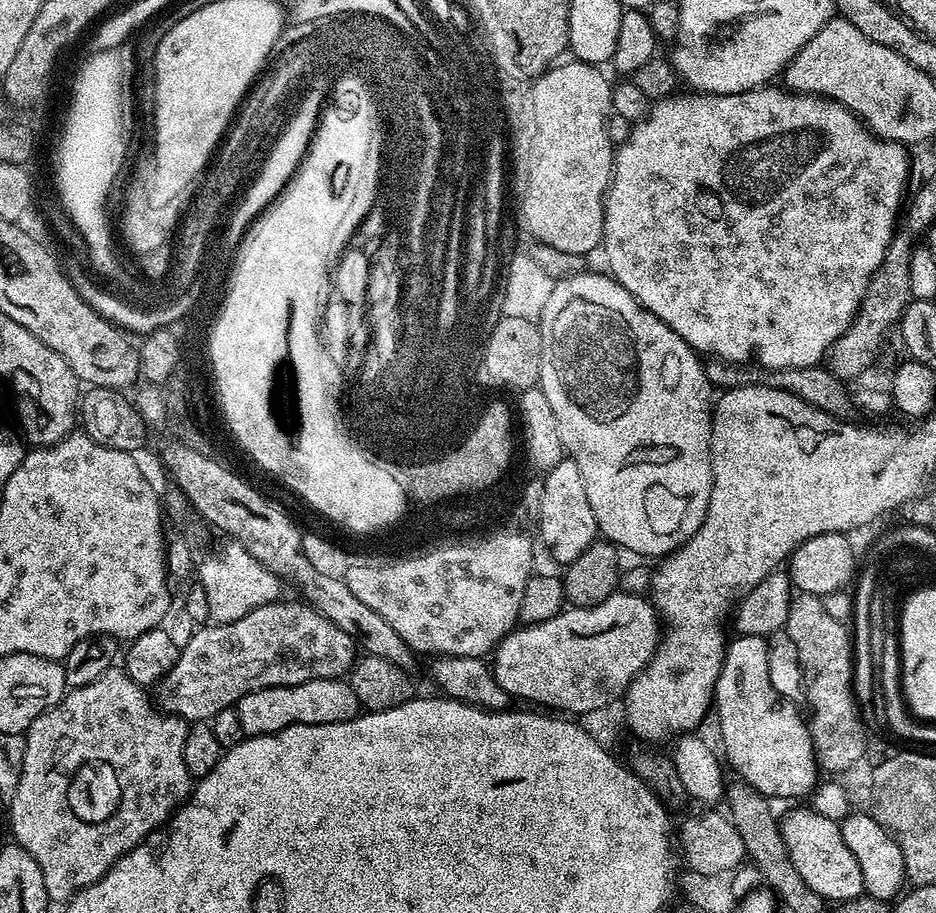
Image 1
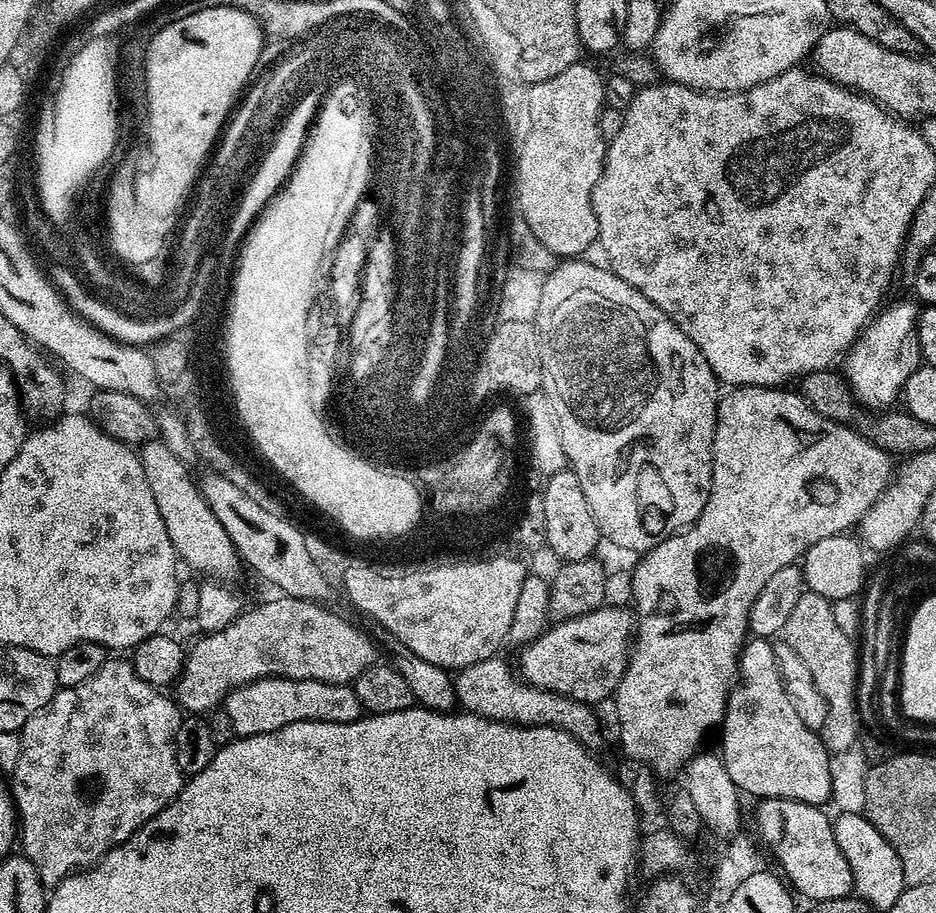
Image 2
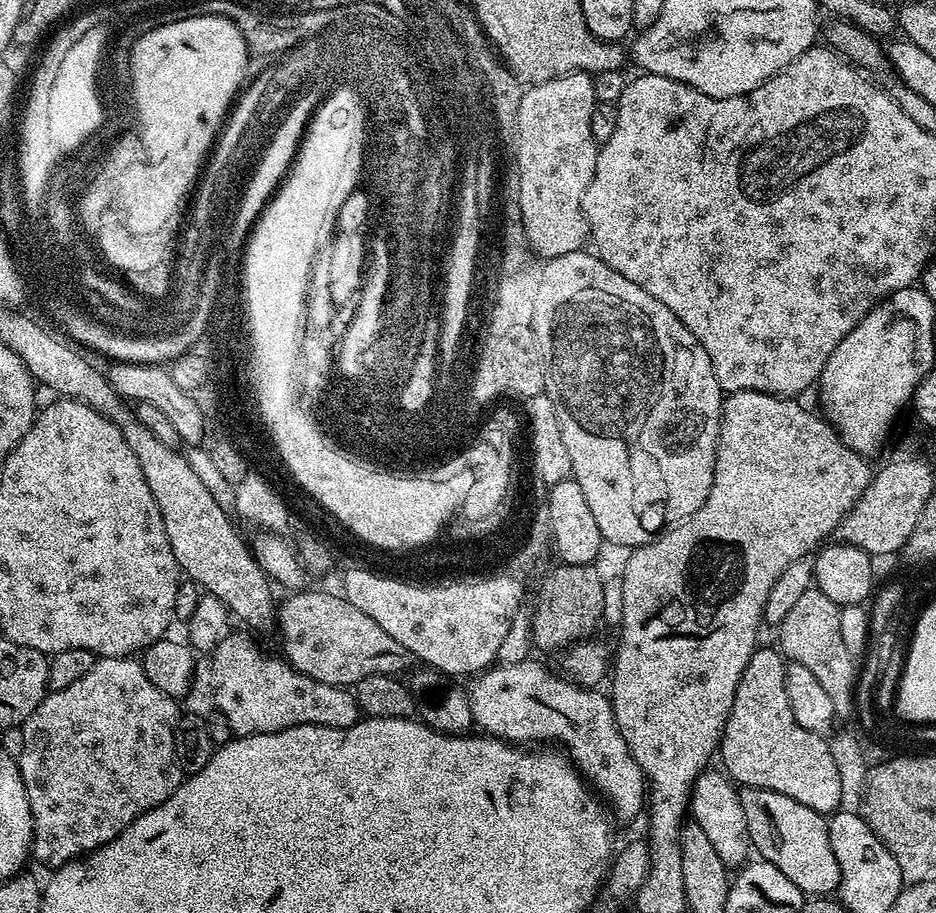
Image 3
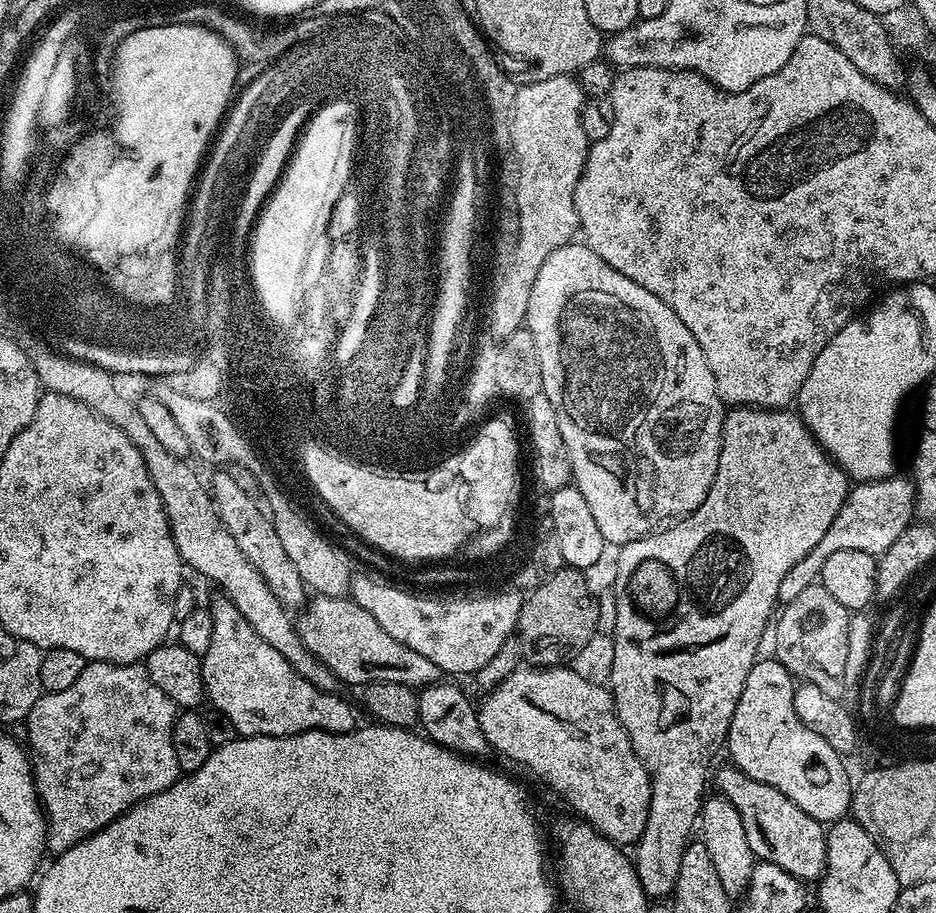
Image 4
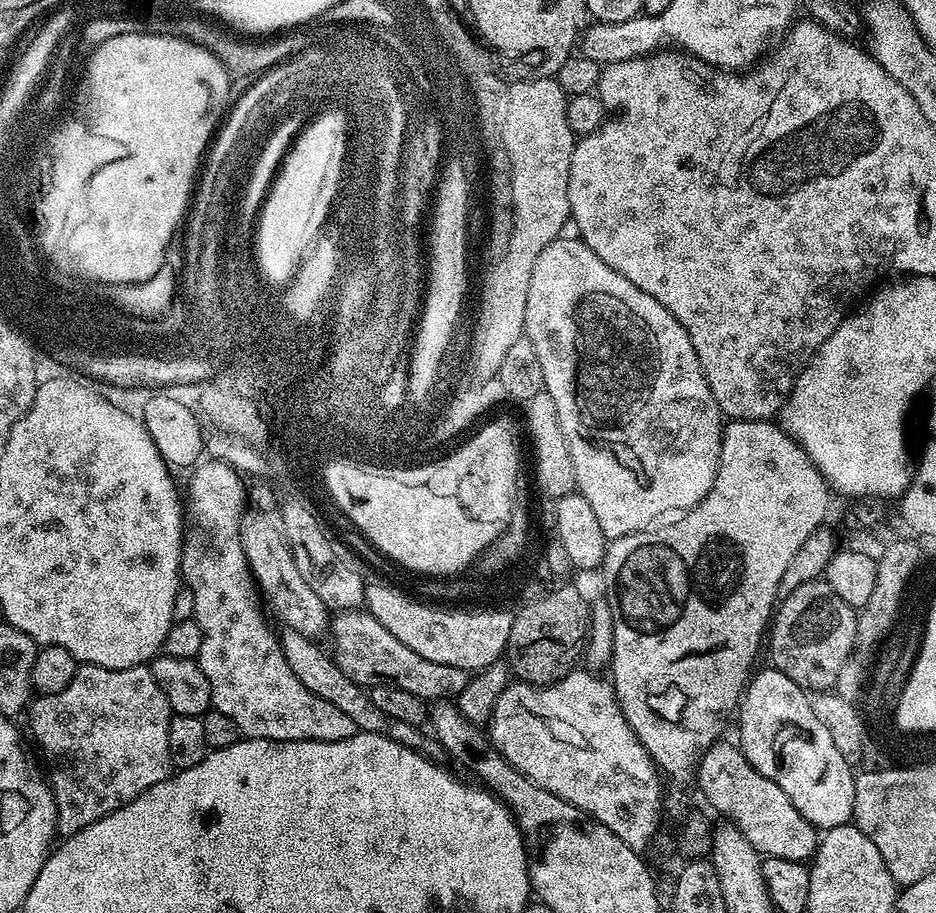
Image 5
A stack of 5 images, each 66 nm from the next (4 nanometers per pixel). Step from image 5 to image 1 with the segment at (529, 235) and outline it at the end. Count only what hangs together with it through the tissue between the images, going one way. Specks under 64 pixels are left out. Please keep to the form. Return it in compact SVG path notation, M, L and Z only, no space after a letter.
M575 58L569 59L569 64L565 62L557 63L555 66L535 77L531 81L530 97L527 105L522 111L523 120L520 120L521 137L521 158L522 158L522 190L524 196L525 213L528 215L528 221L532 224L537 234L537 240L540 240L546 246L554 246L554 250L566 250L566 254L578 254L587 257L588 252L592 252L601 247L604 239L604 196L608 192L608 184L612 180L612 162L614 159L614 145L607 134L607 124L612 112L612 90L613 85L608 84L608 80L603 76L599 67L591 64L583 64L582 61Z

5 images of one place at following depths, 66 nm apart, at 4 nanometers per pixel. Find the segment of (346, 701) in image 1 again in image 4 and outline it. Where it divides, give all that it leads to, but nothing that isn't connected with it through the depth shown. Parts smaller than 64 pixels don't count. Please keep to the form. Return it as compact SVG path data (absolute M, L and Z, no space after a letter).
M222 594L217 595L217 600L210 604L212 614L212 629L210 630L210 646L206 650L206 654L201 659L202 678L204 679L204 690L206 700L215 711L226 714L226 718L230 718L230 722L234 722L234 730L241 736L293 736L299 732L333 732L334 734L342 734L343 732L352 732L358 727L356 720L356 712L340 697L336 692L324 692L318 686L314 686L310 682L306 682L306 678L302 678L302 674L298 674L294 670L294 666L290 666L290 662L286 662L286 658L282 658L282 654L278 654L278 650L274 650L274 646L270 646L270 642L266 642L261 638L254 626L250 626L250 622L246 622L246 618L242 618L242 614L238 614L238 606L231 604Z

